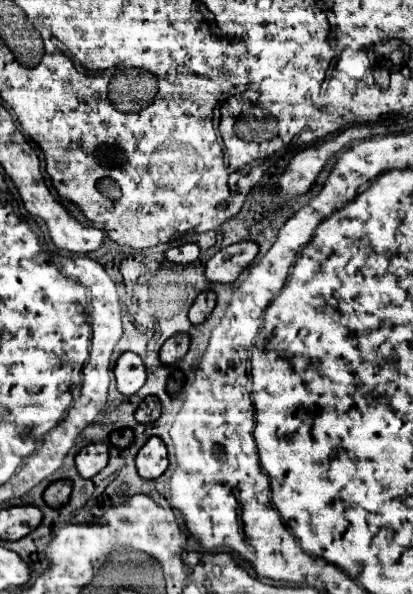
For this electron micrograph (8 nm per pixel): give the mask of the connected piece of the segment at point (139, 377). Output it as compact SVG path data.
M124 352L114 368L116 380L118 380L118 390L126 396L136 394L142 384L146 382L146 366L142 358L134 352Z

